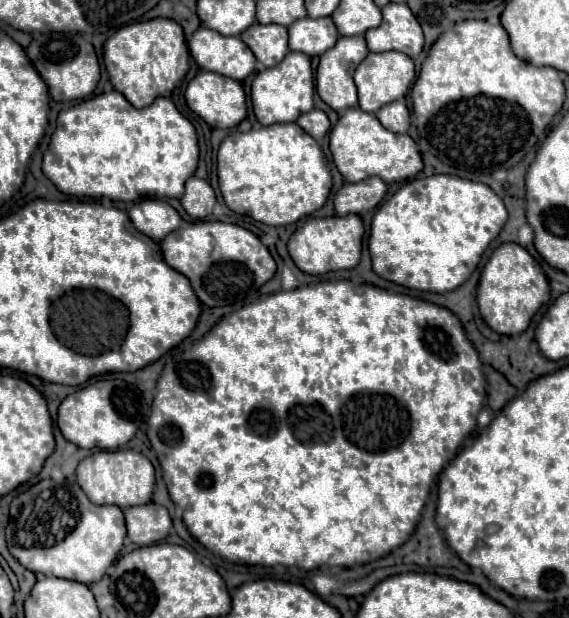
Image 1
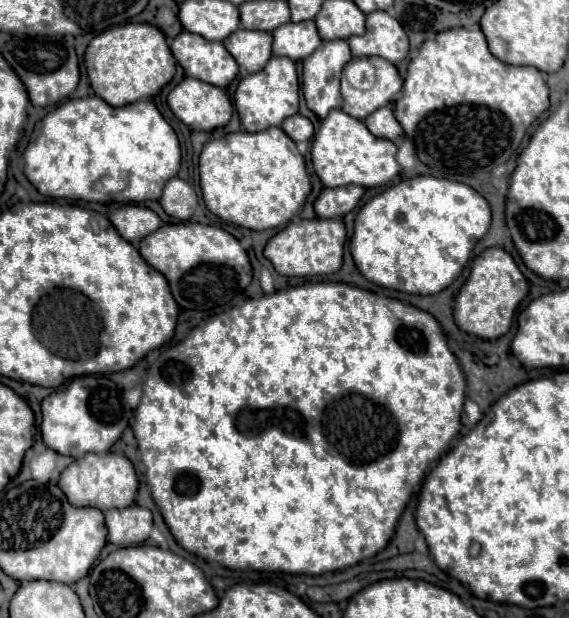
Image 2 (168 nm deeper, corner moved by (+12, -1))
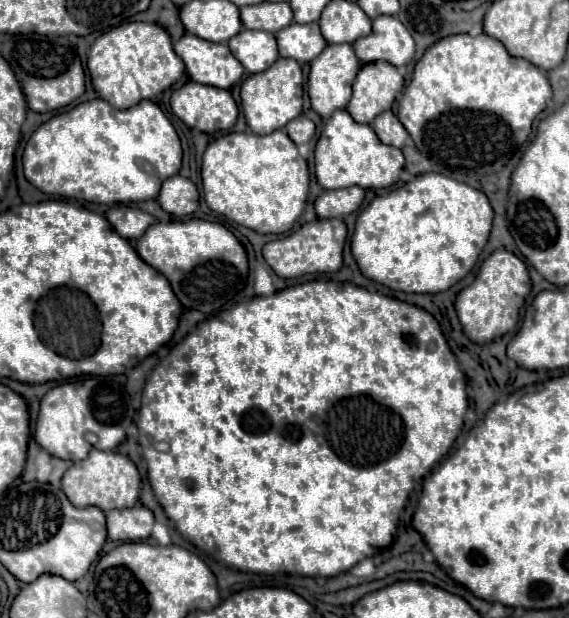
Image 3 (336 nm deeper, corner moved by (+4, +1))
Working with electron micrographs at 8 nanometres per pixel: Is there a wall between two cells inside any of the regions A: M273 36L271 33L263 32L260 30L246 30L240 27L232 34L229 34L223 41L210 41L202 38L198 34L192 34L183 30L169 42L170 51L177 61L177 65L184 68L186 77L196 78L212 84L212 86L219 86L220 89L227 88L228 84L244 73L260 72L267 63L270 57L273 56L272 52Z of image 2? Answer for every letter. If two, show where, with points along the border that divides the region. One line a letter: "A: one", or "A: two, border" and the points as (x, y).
A: two, border (223, 41), (225, 49), (238, 66)

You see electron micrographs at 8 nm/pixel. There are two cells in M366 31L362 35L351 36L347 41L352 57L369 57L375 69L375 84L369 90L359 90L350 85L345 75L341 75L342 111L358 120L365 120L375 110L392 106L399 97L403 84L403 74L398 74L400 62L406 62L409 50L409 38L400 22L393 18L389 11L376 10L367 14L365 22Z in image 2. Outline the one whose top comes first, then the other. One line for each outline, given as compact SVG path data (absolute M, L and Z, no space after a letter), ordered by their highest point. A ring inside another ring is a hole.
M376 10L367 14L366 31L362 35L351 36L347 41L352 57L378 56L400 66L406 62L409 38L400 22L389 11Z
M378 56L369 59L375 69L375 84L369 90L354 88L345 75L341 75L341 109L358 120L365 120L369 114L382 107L392 106L403 86L404 76L398 74L399 66Z

